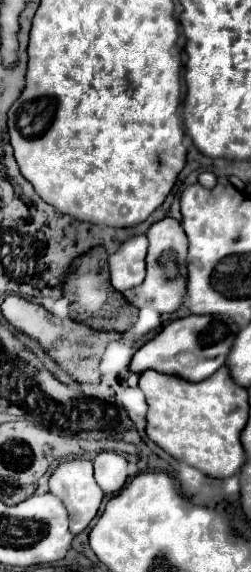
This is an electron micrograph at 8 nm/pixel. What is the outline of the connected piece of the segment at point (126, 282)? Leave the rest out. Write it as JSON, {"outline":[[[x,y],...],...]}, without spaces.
{"outline":[[[134,235],[126,239],[108,259],[112,287],[120,293],[138,287],[146,275],[146,235]]]}

